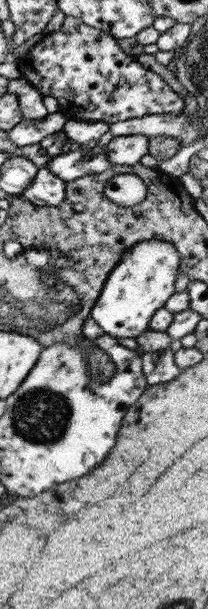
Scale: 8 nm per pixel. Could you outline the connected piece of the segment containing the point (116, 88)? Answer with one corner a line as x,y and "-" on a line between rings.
66,17
59,31
44,34
32,50
16,59
16,63
21,77
27,79
43,96
52,95
58,99
59,113
68,120
114,124
144,115
182,115
186,105
182,96
172,90
160,75
144,68
136,57
124,53
114,37
80,22
80,19

